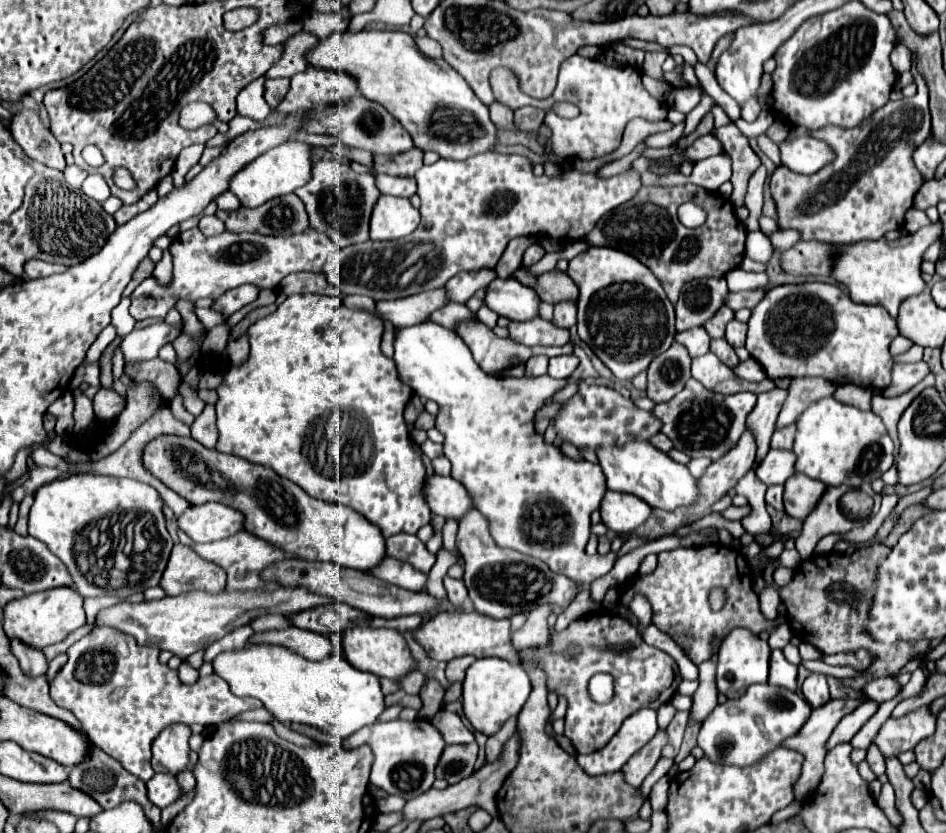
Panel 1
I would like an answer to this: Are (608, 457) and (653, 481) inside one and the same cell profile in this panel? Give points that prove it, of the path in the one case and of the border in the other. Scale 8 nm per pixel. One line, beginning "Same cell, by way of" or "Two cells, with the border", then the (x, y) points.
Same cell, by way of (648, 471)

